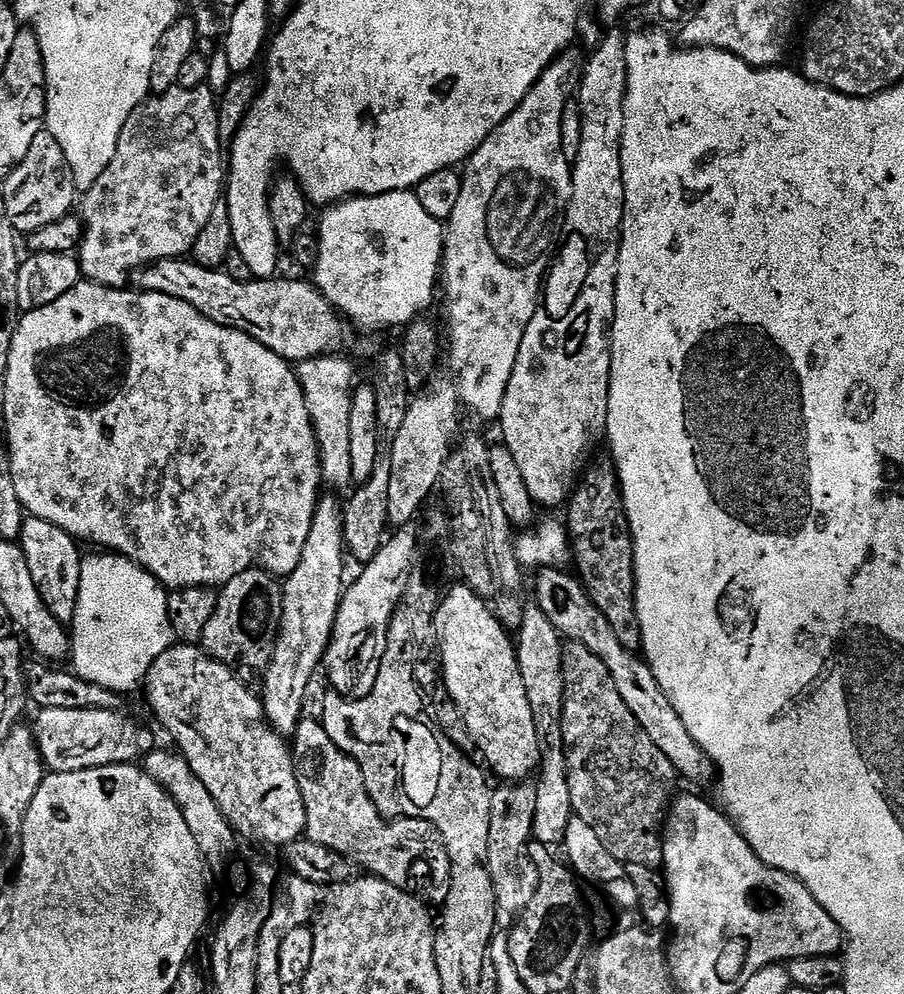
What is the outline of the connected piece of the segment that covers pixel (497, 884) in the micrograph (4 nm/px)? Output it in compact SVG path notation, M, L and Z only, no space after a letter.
M504 782L492 788L490 802L490 842L488 843L488 873L492 879L494 898L496 899L496 922L501 929L511 929L524 915L524 908L532 902L534 894L540 891L541 875L535 862L528 856L528 845L533 842L532 827L534 826L534 801L538 799L535 783Z

